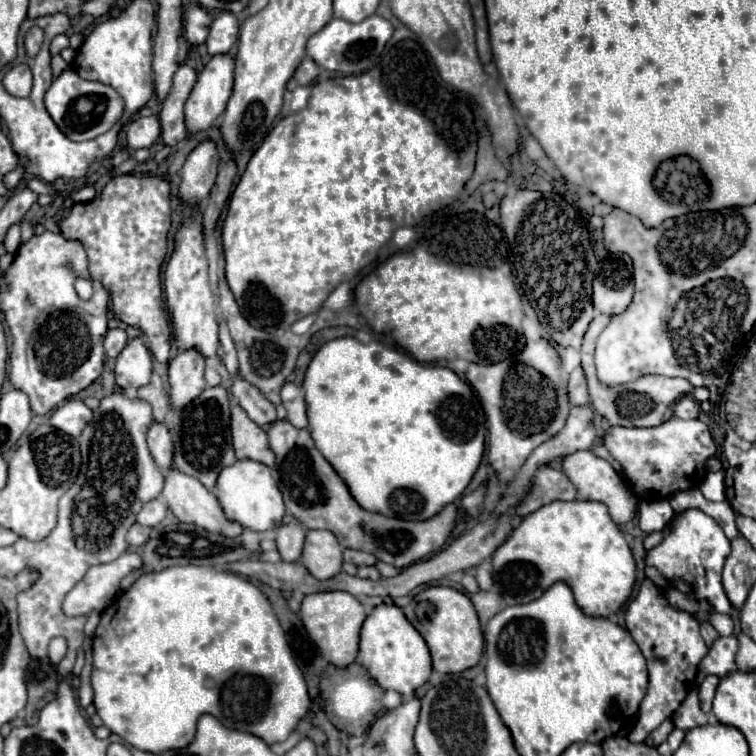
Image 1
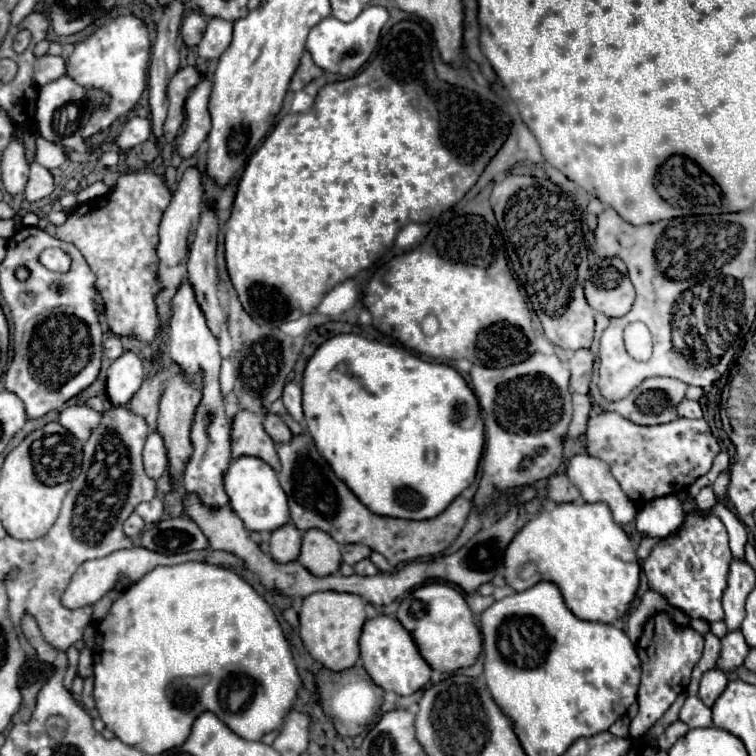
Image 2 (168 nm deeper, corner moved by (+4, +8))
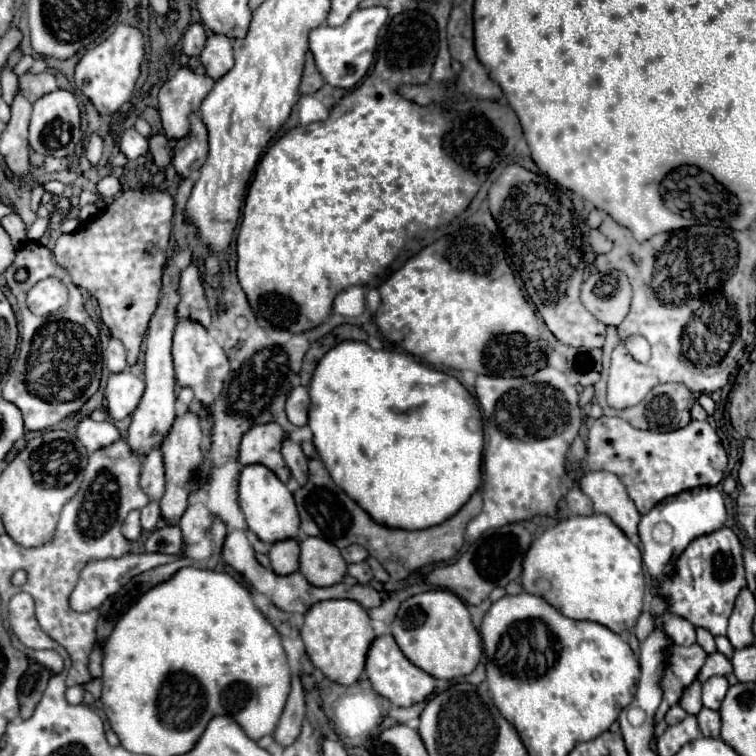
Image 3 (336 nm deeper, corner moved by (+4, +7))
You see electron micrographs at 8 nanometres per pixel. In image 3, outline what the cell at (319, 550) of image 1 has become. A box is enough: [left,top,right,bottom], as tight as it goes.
[299,537,347,587]

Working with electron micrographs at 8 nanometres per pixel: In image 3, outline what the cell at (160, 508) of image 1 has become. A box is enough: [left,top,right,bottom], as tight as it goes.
[141,501,161,531]

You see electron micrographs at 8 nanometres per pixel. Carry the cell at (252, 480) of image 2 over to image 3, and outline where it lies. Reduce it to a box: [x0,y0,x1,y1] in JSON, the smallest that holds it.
[239,465,299,543]

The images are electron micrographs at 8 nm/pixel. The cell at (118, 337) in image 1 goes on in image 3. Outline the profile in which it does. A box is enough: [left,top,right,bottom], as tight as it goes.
[105,339,127,373]

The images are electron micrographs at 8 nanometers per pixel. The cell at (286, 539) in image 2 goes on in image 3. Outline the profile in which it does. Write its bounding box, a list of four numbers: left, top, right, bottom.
[269,539,299,575]

